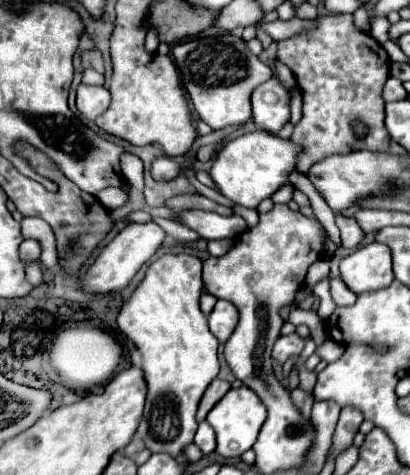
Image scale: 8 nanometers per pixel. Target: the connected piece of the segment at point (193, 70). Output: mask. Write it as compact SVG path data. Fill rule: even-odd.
M224 33L218 37L182 41L172 47L172 55L196 113L210 127L228 127L248 121L252 117L250 95L254 87L272 77L272 69L252 55L252 51L246 47L246 41L238 35Z

